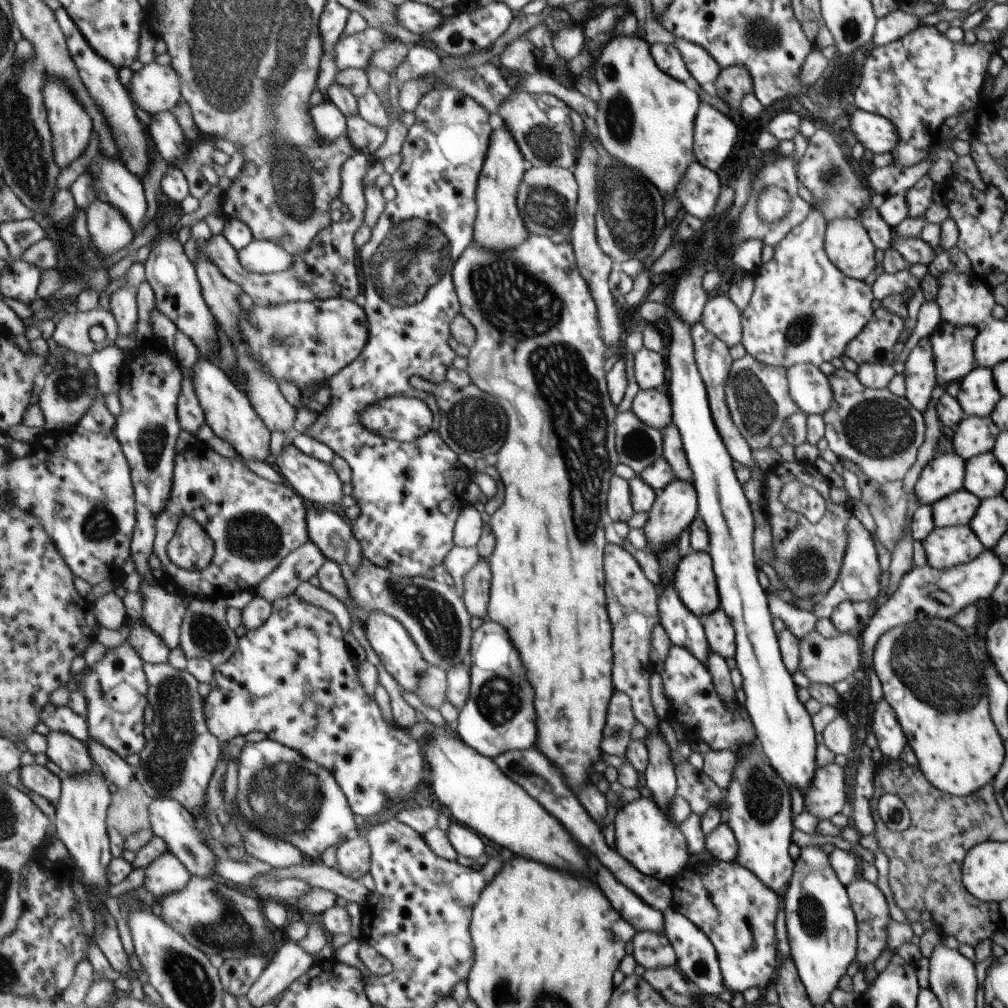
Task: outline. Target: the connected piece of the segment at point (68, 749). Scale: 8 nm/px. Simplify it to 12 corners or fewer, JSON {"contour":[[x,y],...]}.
{"contour":[[50,731],[45,752],[69,775],[95,767],[87,744]]}

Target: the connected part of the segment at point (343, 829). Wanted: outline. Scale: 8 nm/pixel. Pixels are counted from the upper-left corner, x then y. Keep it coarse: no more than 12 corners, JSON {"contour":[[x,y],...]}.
{"contour":[[246,743],[237,813],[319,858],[358,827],[335,775]]}

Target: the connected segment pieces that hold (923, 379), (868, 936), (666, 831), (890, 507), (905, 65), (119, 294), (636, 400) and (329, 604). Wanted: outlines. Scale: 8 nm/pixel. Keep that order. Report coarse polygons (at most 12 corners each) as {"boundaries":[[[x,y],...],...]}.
{"boundaries":[[[930,340],[909,352],[901,373],[904,397],[925,412],[935,386]],[[860,876],[845,887],[859,914],[859,962],[885,948],[889,912],[877,885]],[[652,800],[614,816],[613,848],[645,877],[689,864],[685,836]],[[839,456],[856,477],[875,524],[877,542],[891,554],[906,532],[910,494],[901,481],[880,485]],[[921,25],[877,45],[854,108],[890,120],[892,163],[926,160],[975,108],[995,41]],[[133,288],[109,298],[121,336],[137,332],[139,312]],[[639,389],[630,411],[660,431],[671,422],[669,398]],[[302,582],[294,595],[332,612],[345,634],[351,630],[346,604],[322,586]]]}

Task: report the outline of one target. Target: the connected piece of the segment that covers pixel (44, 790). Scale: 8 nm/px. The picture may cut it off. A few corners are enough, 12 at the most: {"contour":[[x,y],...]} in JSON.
{"contour":[[45,765],[19,769],[21,782],[54,805],[61,780]]}

